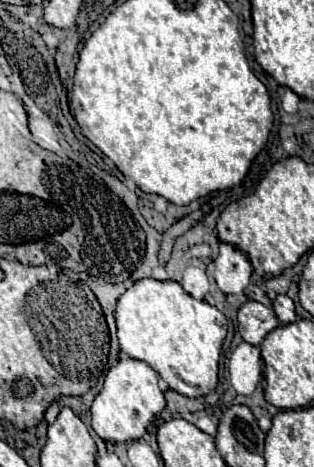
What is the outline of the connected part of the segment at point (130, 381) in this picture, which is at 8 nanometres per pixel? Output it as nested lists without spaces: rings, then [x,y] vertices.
[[[121,356],[119,362],[107,372],[103,390],[91,404],[91,426],[103,438],[111,442],[129,442],[145,434],[149,422],[165,408],[165,398],[157,386],[159,374],[141,360]]]

